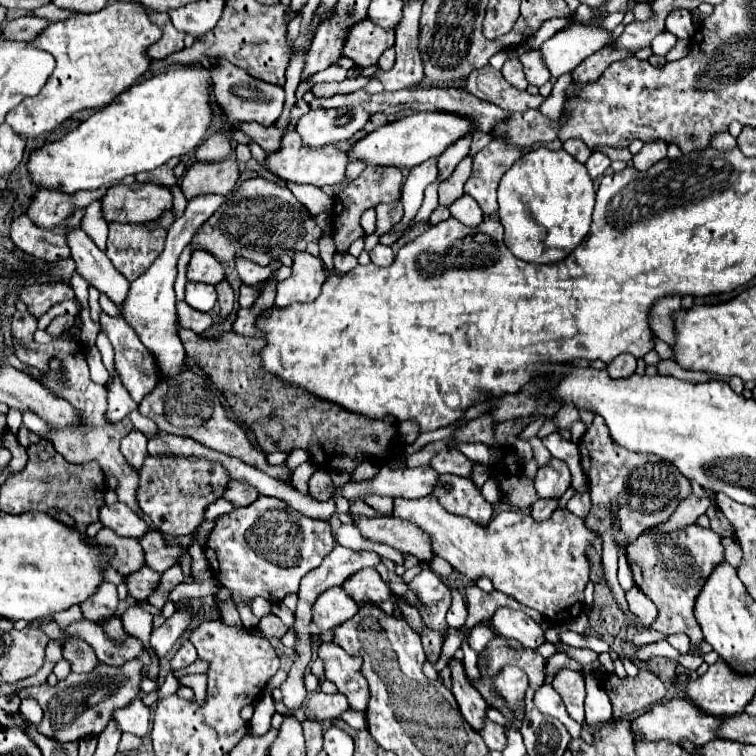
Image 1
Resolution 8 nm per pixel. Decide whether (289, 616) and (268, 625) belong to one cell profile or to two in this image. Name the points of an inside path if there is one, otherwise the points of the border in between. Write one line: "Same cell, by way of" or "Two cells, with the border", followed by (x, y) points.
Two cells, with the border (271, 613), (278, 616), (278, 618), (280, 618), (280, 620), (290, 628)

